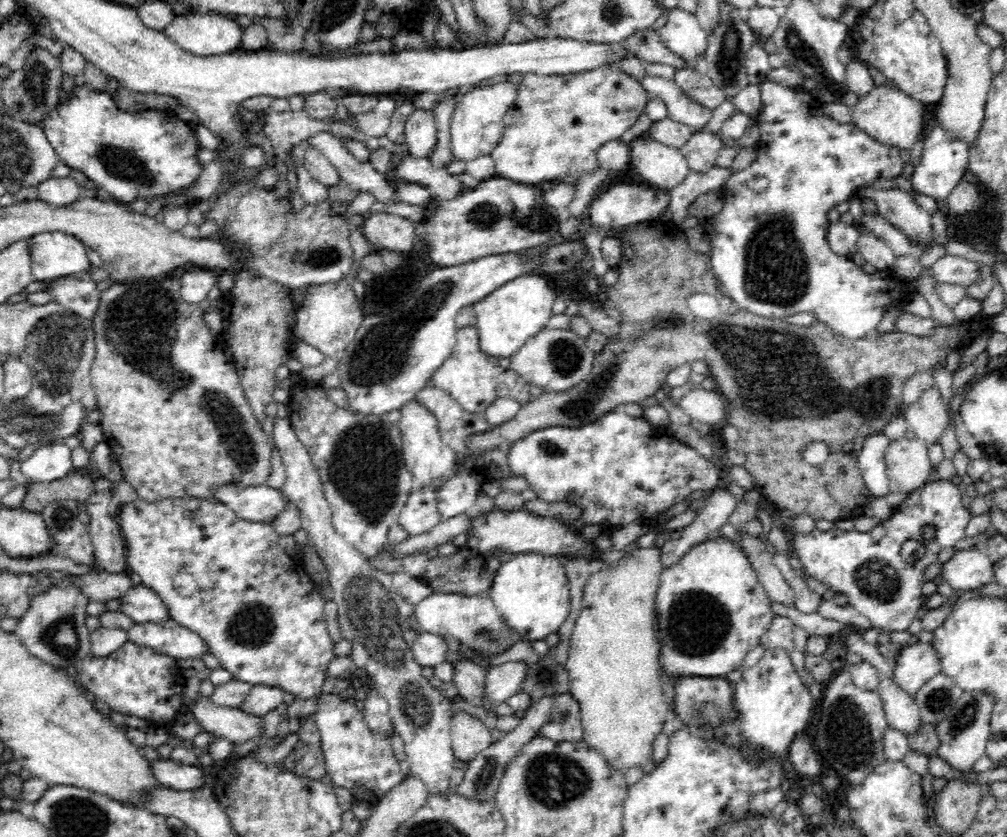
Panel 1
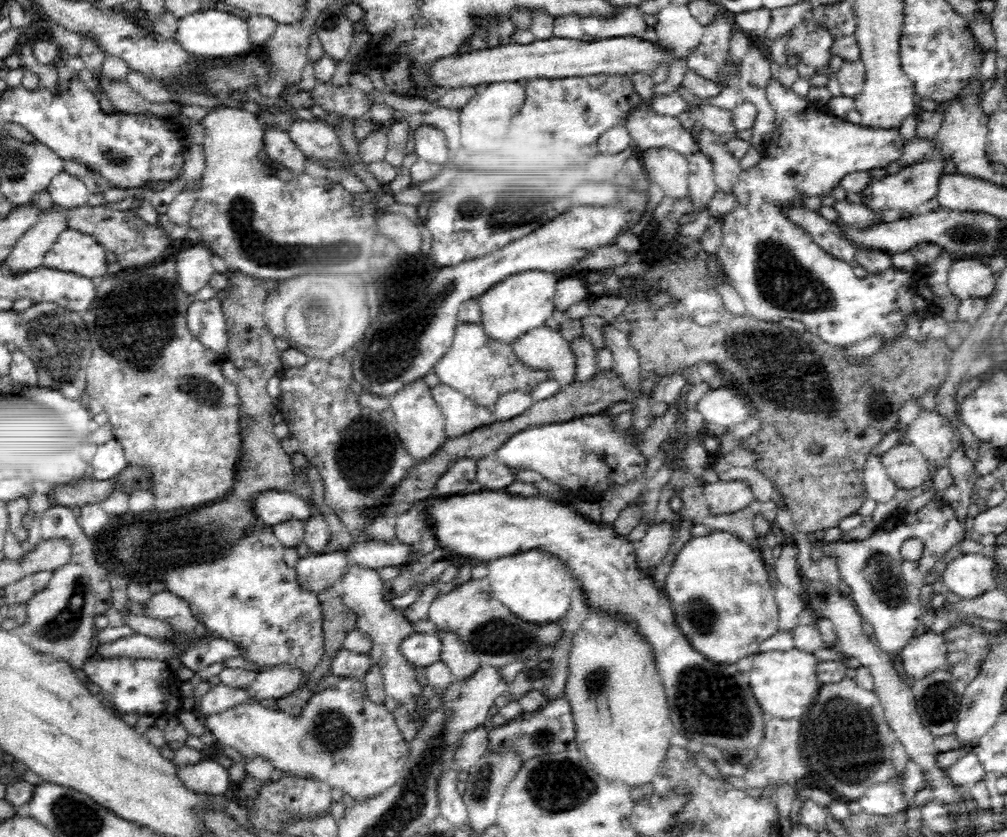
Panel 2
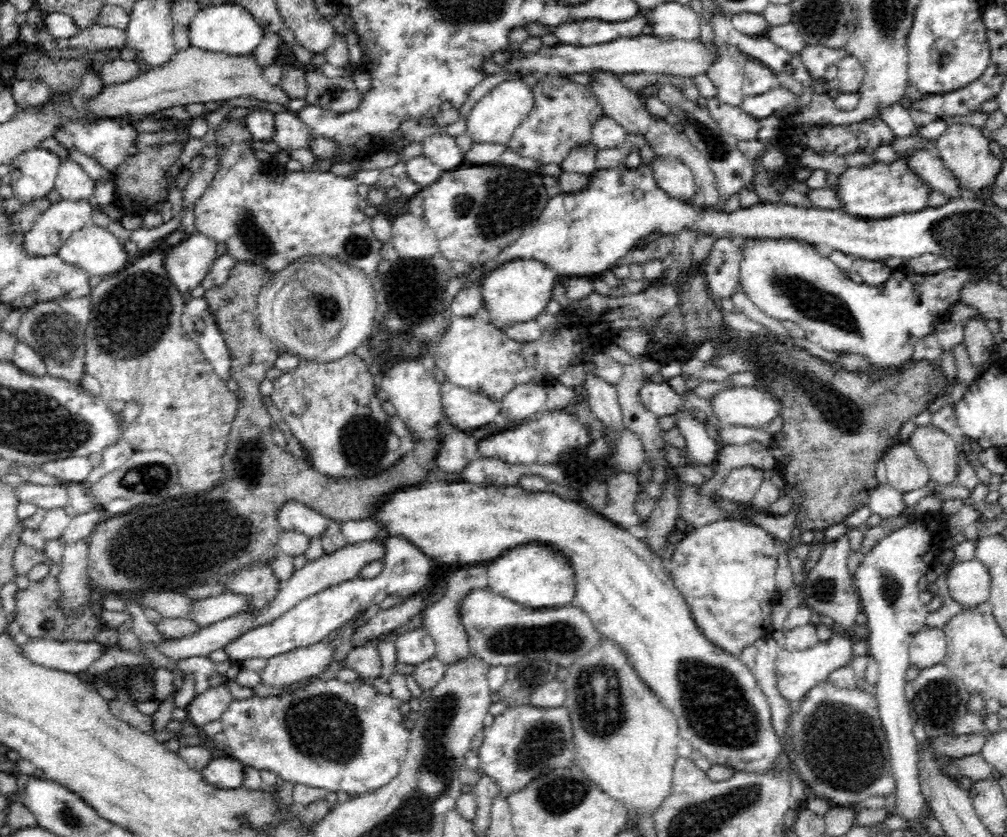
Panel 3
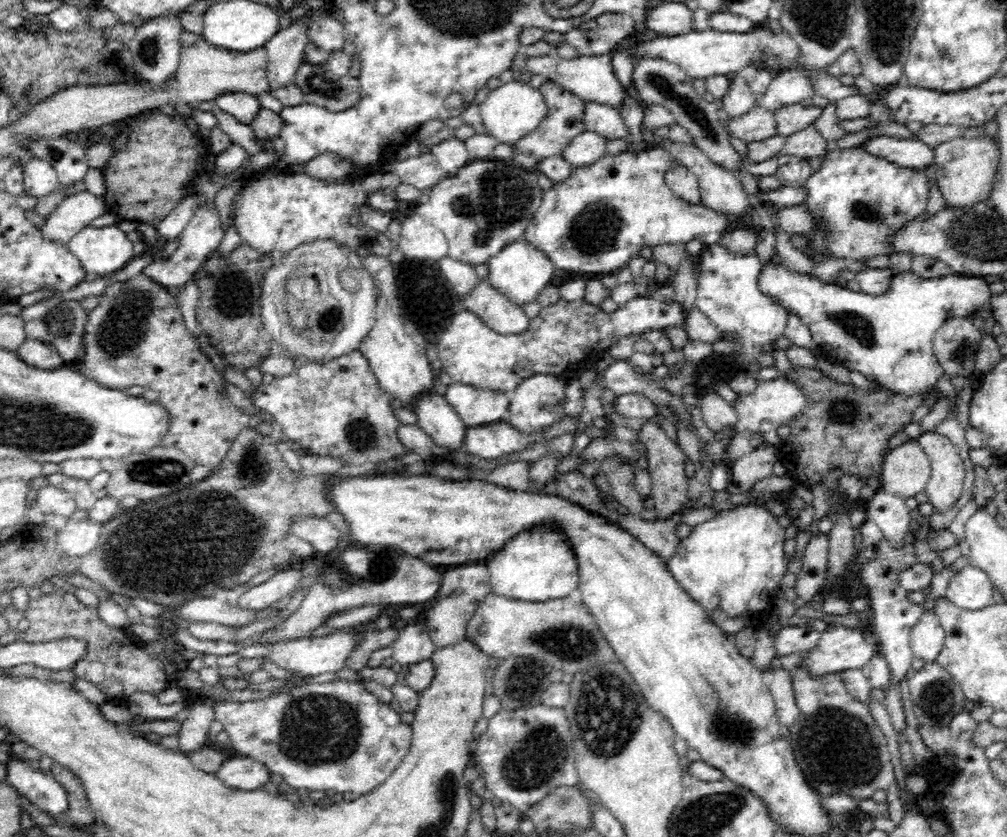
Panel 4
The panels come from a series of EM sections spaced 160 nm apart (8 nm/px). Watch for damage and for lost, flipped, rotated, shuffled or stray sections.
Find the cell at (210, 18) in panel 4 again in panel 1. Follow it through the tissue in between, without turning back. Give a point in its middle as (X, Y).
(203, 35)

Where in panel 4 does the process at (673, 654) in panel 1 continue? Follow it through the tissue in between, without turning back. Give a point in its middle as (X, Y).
(731, 566)

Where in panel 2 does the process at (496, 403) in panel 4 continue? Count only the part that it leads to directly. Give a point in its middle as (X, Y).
(461, 416)

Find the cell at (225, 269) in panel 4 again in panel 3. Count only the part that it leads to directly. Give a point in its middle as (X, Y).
(192, 540)

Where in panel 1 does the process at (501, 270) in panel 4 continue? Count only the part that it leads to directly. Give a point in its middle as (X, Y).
(505, 320)

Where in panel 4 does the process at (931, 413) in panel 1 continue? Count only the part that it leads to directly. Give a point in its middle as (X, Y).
(944, 490)

